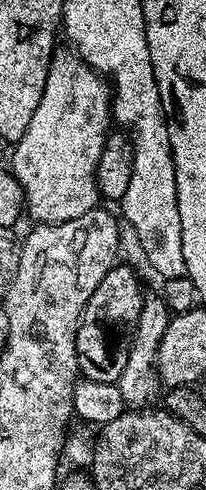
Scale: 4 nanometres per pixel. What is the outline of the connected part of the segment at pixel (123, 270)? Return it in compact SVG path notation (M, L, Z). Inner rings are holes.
M124 262L101 278L97 290L93 290L93 298L89 298L87 309L79 319L77 330L77 362L84 380L114 384L121 378L121 370L125 370L125 362L129 362L131 339L135 337L137 318L141 314L141 306L145 299L143 284L139 276Z

